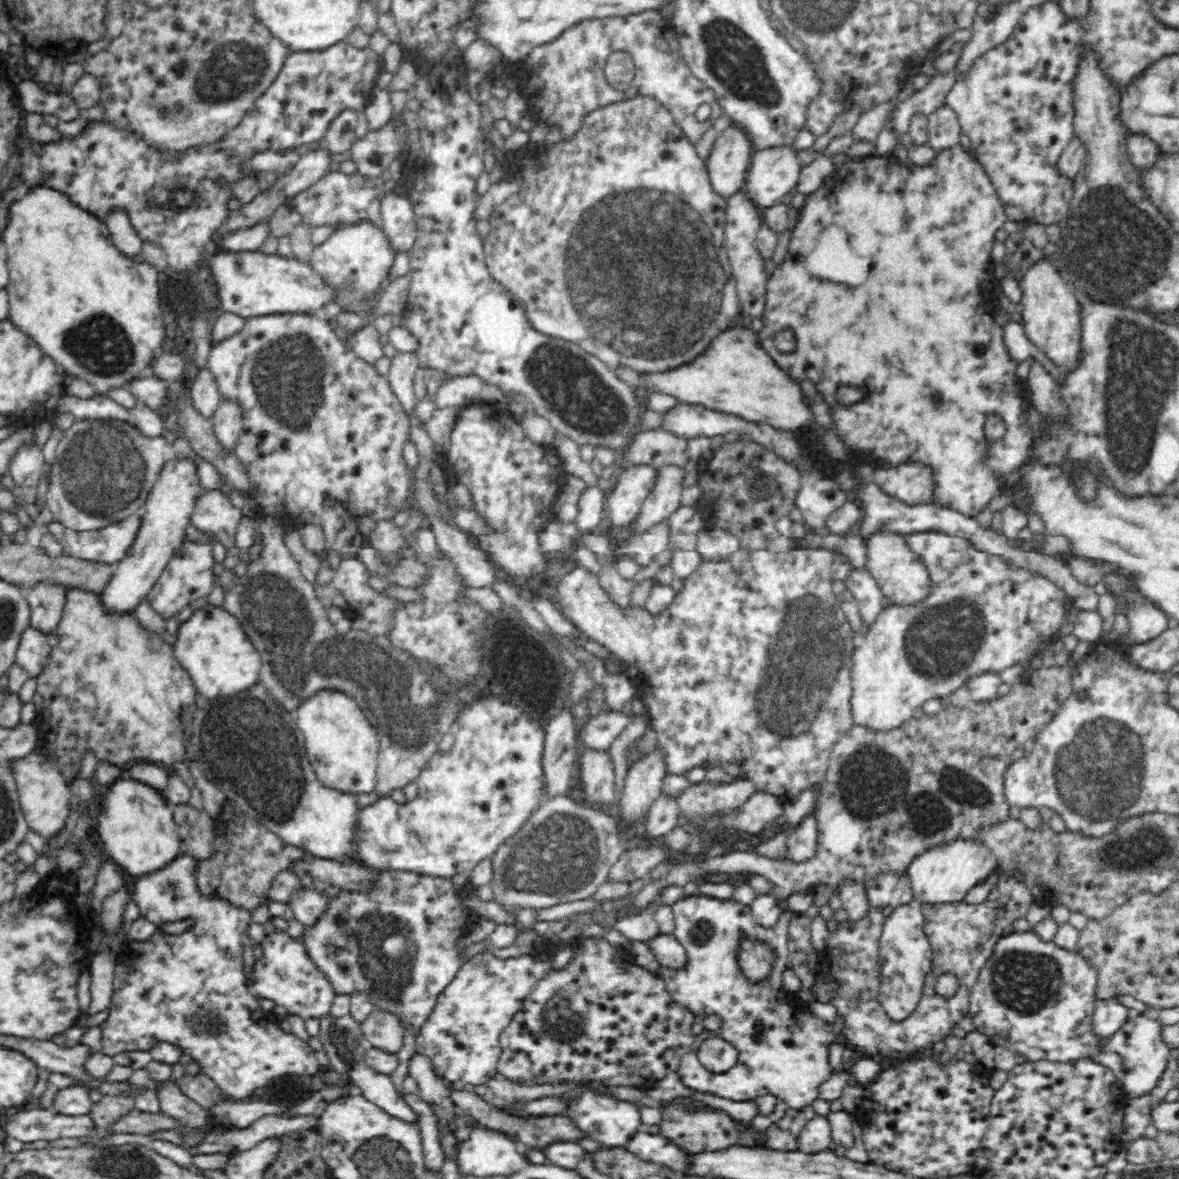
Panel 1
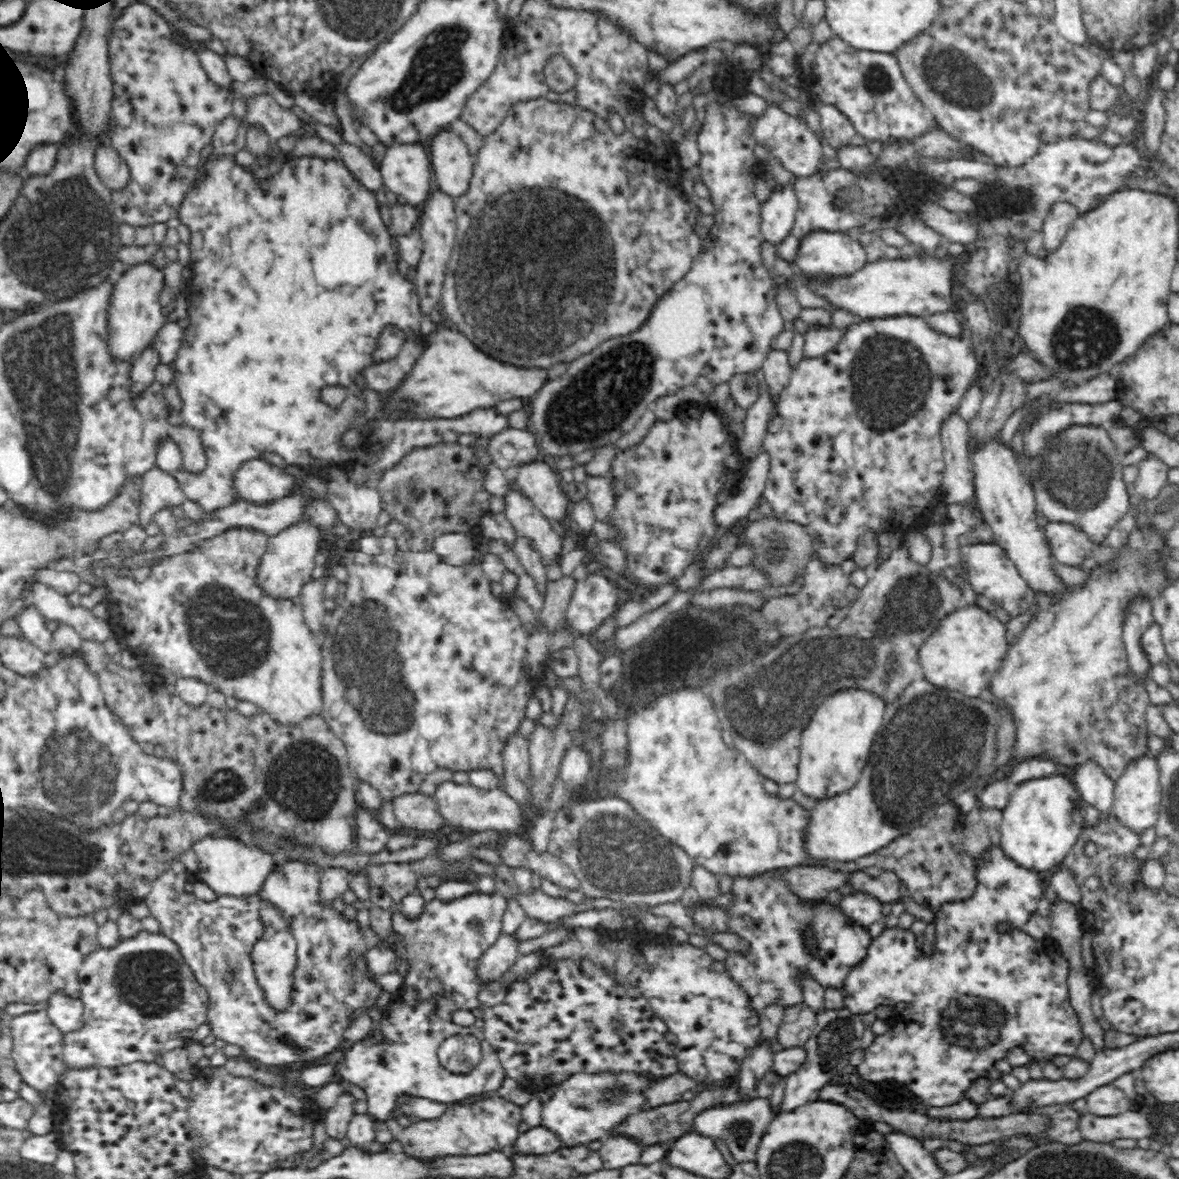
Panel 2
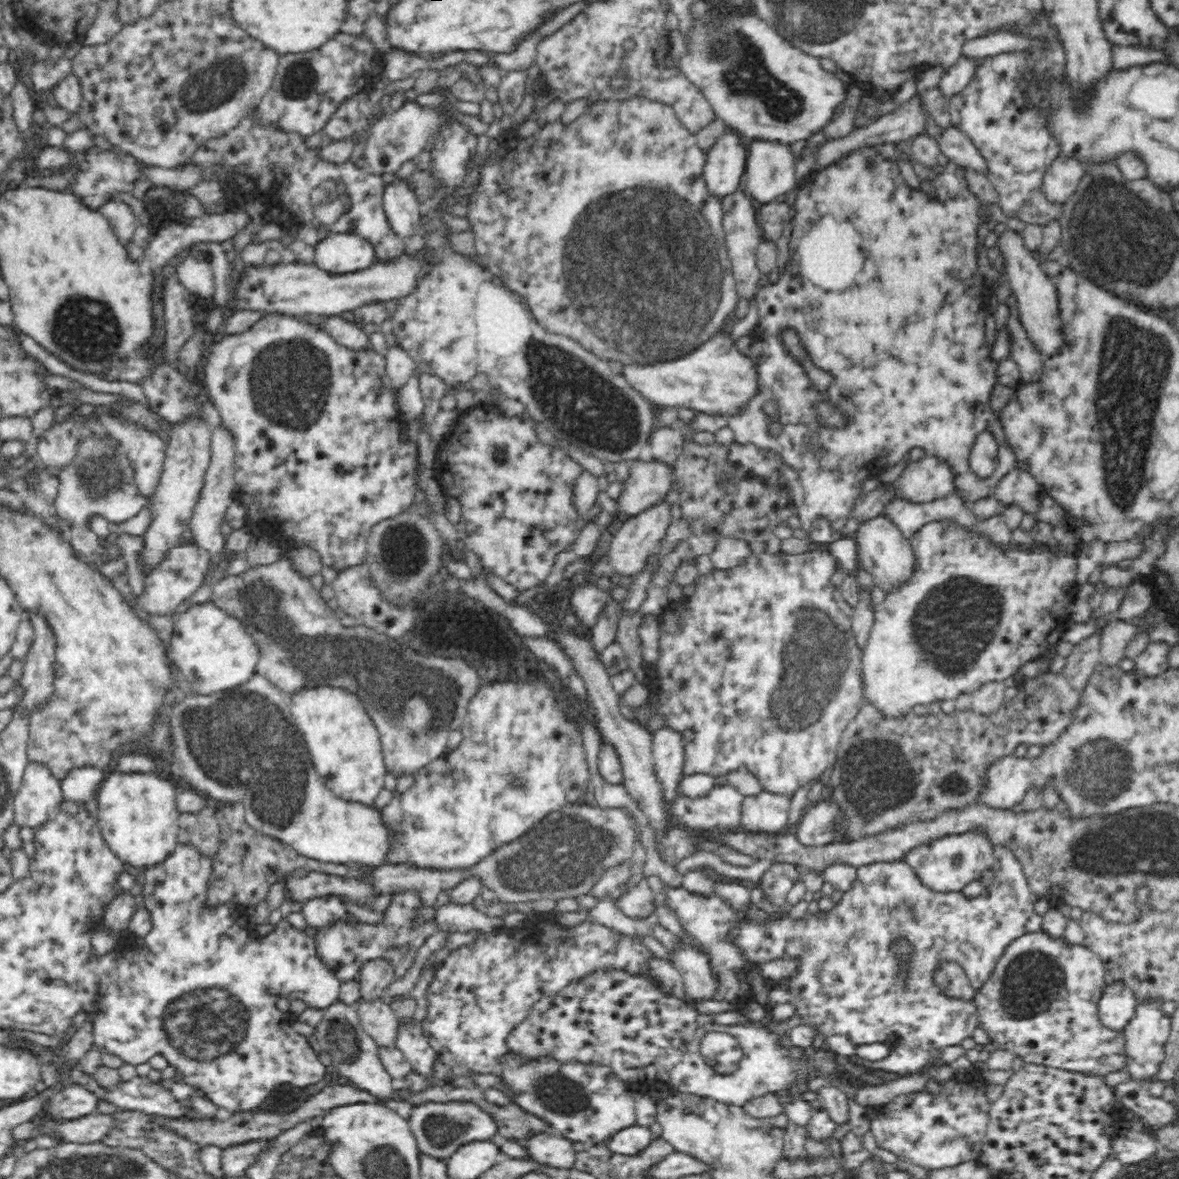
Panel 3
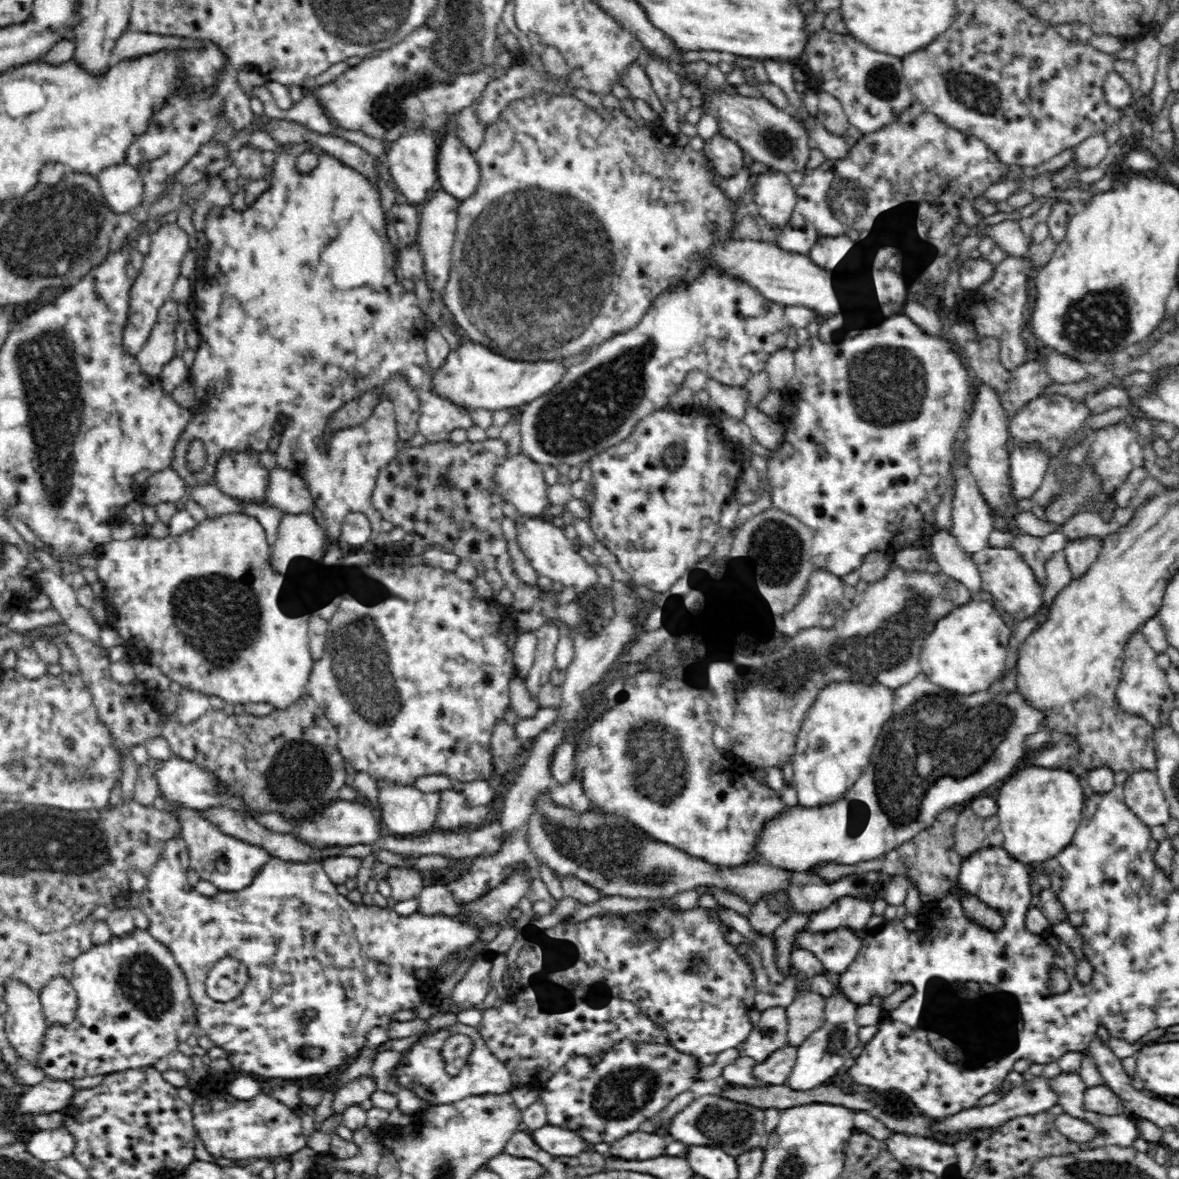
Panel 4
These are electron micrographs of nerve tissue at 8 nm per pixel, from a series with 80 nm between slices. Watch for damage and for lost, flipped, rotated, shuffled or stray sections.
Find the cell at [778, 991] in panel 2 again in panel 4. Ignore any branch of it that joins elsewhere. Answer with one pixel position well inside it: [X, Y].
[837, 949]

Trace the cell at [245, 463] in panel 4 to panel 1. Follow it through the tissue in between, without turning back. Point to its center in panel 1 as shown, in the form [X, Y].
[912, 482]

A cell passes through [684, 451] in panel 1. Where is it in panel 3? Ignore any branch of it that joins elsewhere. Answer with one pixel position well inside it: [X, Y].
[667, 442]

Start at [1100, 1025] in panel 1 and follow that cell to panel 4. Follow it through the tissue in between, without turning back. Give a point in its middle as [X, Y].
[58, 1002]

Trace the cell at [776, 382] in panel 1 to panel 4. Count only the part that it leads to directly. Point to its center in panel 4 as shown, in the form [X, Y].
[475, 378]

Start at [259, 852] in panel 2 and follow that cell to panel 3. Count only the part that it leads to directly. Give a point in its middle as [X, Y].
[948, 865]

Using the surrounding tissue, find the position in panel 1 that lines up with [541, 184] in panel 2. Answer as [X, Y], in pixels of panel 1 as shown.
[637, 184]

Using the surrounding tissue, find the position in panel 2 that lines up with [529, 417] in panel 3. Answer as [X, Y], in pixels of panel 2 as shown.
[649, 417]

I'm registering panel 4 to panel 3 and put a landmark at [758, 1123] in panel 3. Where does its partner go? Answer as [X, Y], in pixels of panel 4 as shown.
[420, 1123]

